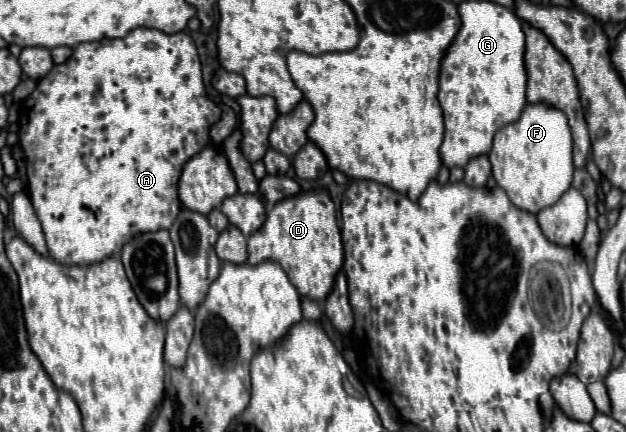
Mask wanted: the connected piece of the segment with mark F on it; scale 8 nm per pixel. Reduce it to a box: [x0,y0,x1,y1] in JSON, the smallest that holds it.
[490,105,572,213]

